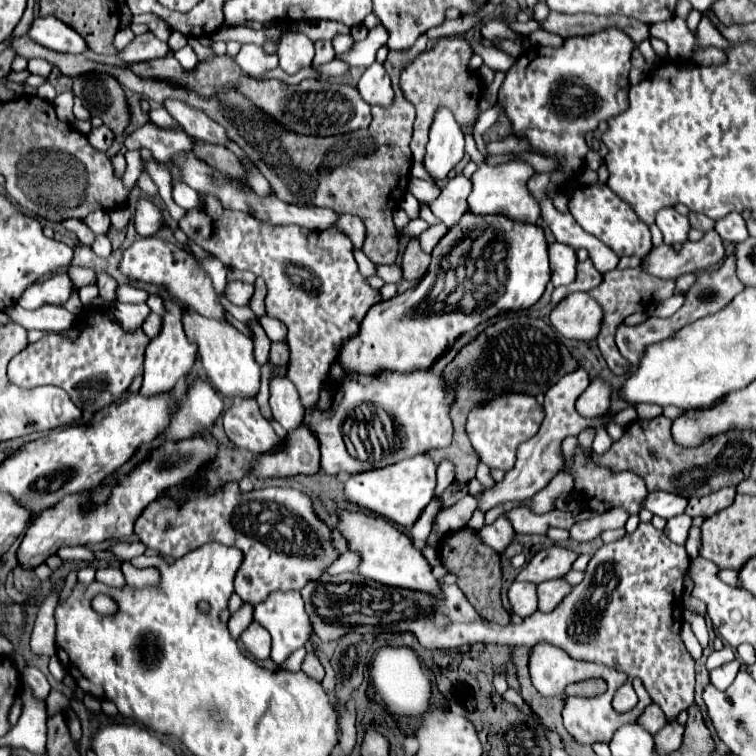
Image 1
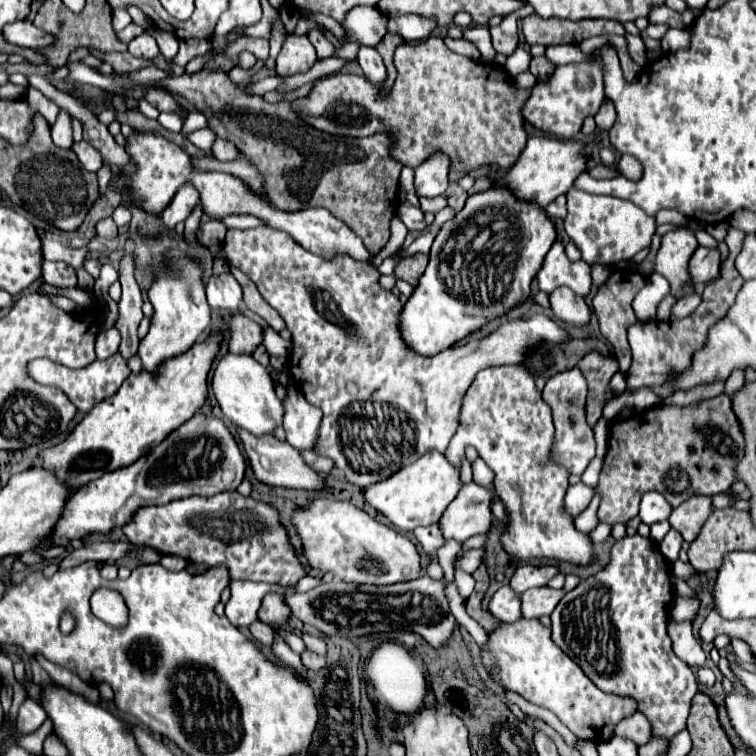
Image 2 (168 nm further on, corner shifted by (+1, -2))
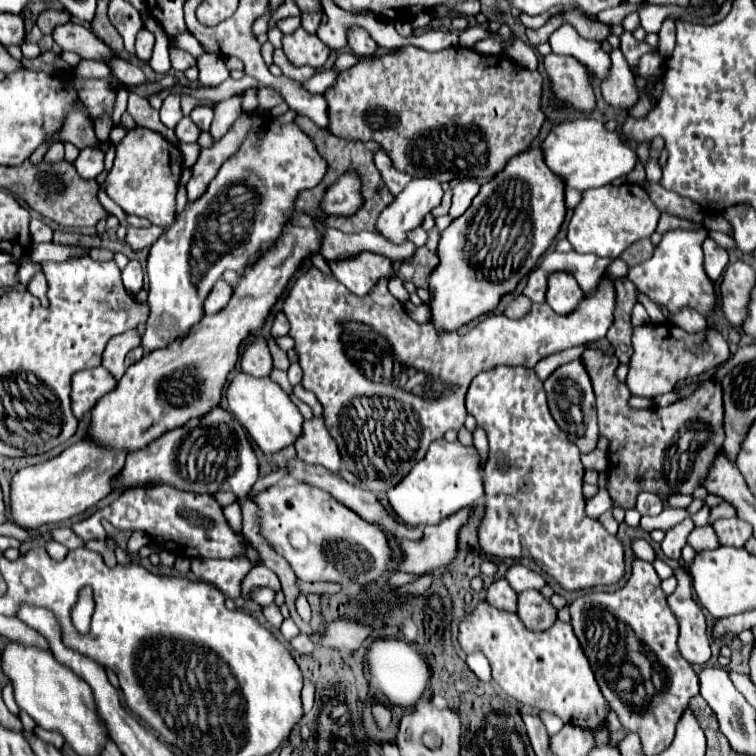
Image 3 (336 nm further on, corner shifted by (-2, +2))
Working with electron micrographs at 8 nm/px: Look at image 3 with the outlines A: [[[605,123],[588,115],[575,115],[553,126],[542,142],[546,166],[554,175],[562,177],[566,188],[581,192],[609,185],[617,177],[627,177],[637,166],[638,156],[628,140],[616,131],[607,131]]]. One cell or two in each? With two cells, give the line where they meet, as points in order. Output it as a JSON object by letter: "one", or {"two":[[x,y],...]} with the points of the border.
{"A":"one"}

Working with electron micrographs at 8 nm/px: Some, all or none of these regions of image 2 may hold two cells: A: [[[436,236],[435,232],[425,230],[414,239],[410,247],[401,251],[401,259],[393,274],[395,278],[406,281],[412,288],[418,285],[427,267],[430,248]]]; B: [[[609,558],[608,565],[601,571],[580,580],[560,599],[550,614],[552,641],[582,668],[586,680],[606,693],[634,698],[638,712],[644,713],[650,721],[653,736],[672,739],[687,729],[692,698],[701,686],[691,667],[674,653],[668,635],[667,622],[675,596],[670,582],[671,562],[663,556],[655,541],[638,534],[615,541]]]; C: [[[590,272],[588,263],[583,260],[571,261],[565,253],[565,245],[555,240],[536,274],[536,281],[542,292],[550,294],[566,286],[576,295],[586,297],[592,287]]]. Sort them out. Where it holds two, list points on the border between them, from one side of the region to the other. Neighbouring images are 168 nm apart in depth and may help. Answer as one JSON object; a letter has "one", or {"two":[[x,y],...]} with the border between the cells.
{"A":{"two":[[428,254],[419,251],[401,258]]},"B":"one","C":"one"}

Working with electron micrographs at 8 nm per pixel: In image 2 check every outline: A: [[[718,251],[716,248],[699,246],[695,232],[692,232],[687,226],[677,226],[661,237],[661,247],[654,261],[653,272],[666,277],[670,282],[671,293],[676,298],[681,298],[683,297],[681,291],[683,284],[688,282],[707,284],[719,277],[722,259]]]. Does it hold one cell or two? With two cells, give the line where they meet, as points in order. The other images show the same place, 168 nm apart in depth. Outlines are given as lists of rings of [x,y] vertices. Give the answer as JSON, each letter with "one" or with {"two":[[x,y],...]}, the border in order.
{"A":{"two":[[698,245],[689,257],[686,267],[691,281]]}}

